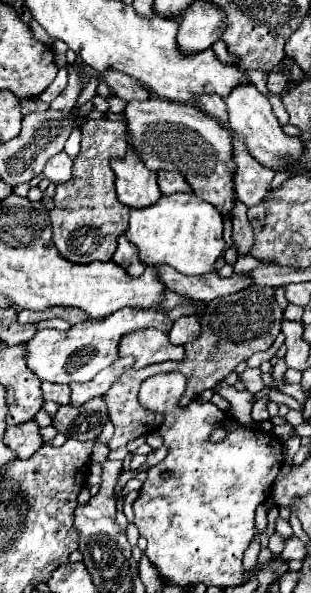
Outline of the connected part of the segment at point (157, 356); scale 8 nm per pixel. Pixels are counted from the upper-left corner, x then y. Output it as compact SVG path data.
M142 329L128 333L122 337L120 345L120 357L132 355L136 359L134 369L162 363L162 361L182 361L186 359L186 351L182 345L174 345L168 341L168 335L158 329Z

